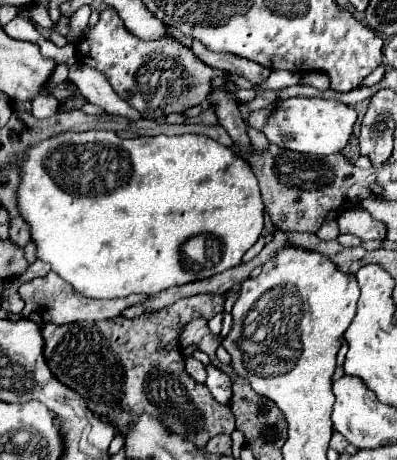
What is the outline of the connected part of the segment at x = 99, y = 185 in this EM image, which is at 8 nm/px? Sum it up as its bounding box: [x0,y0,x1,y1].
[16,129,264,299]

